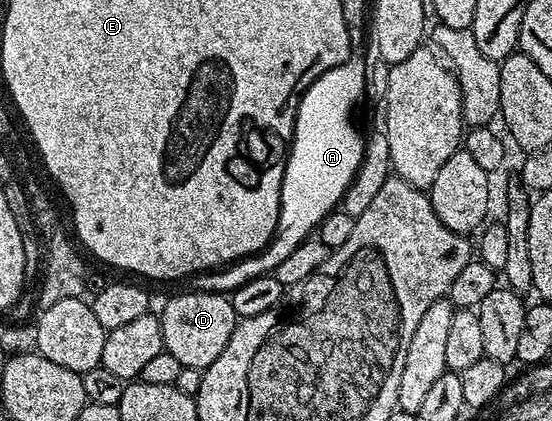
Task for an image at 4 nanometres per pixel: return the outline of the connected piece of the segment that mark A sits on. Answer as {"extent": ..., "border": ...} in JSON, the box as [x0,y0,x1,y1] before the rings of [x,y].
{"extent":[196,60,366,292],"border":[[[353,60],[323,72],[323,76],[319,76],[308,86],[305,95],[301,97],[301,103],[297,106],[297,126],[293,129],[289,160],[285,163],[285,179],[281,185],[281,215],[277,221],[277,233],[273,235],[264,250],[226,265],[216,272],[202,273],[196,279],[196,281],[198,280],[196,286],[198,291],[232,292],[243,284],[247,284],[247,280],[276,271],[277,265],[283,260],[287,260],[287,256],[291,256],[291,252],[295,252],[297,245],[310,237],[320,227],[322,220],[344,199],[345,190],[352,178],[356,176],[361,163],[363,134],[353,127],[353,109],[356,108],[357,101],[365,94],[366,81],[366,63]]]}

